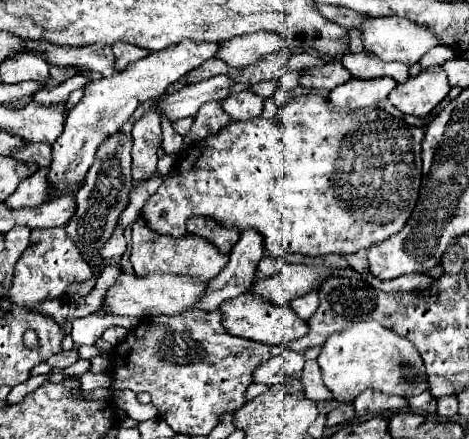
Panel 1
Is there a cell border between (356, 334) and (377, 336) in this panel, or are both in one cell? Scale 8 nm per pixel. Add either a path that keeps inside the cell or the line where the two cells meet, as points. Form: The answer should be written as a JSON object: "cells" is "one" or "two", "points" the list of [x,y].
{"cells":"one","points":[[367,336]]}

